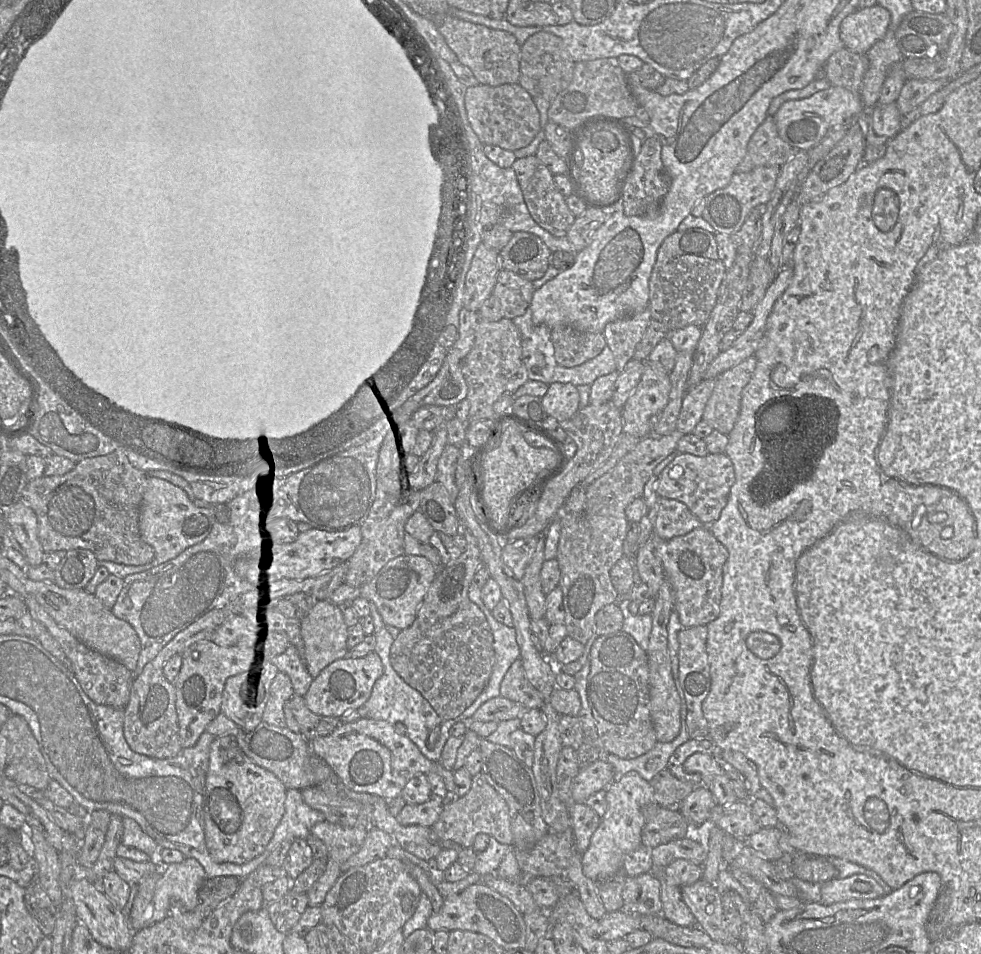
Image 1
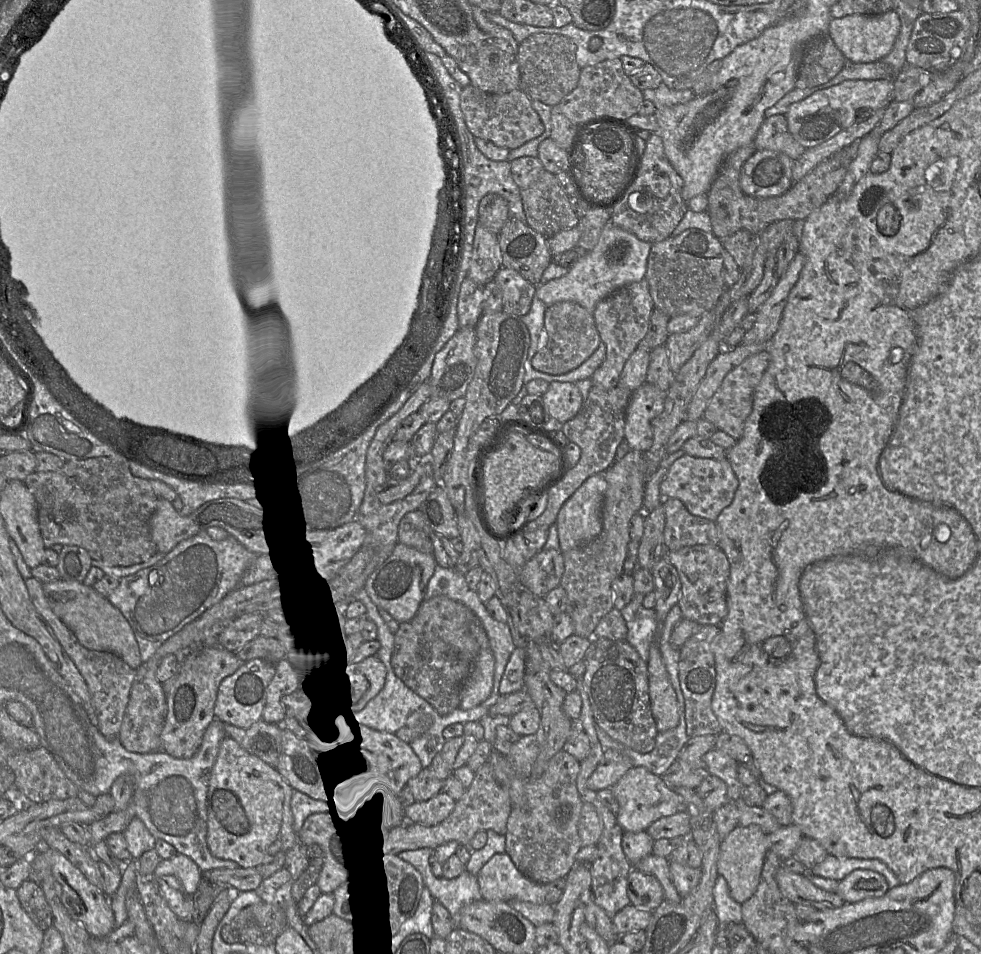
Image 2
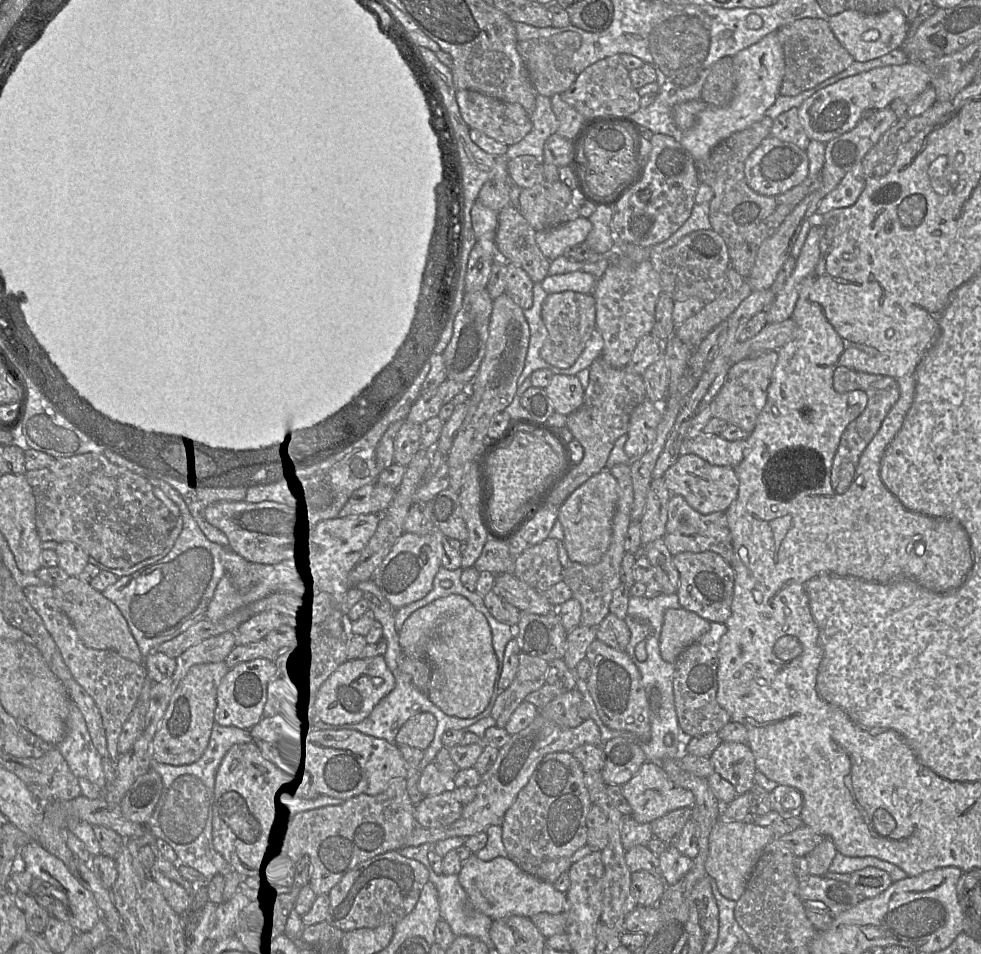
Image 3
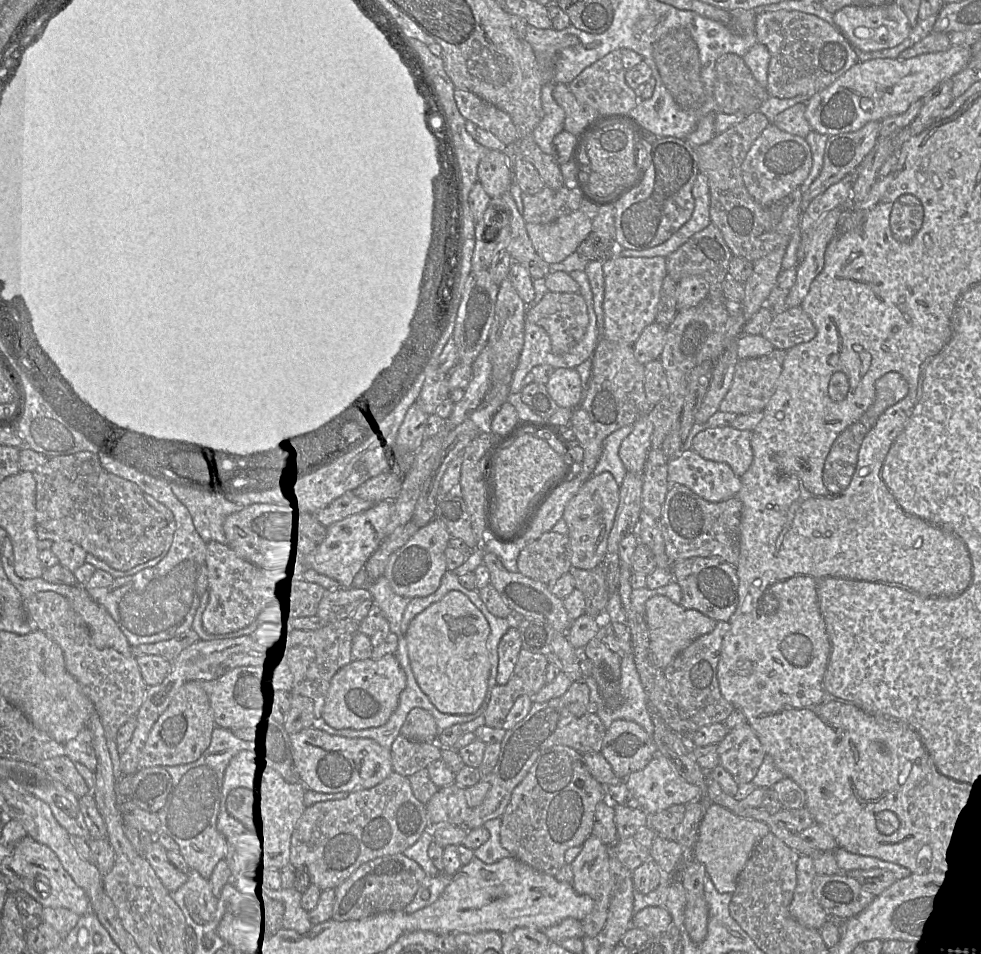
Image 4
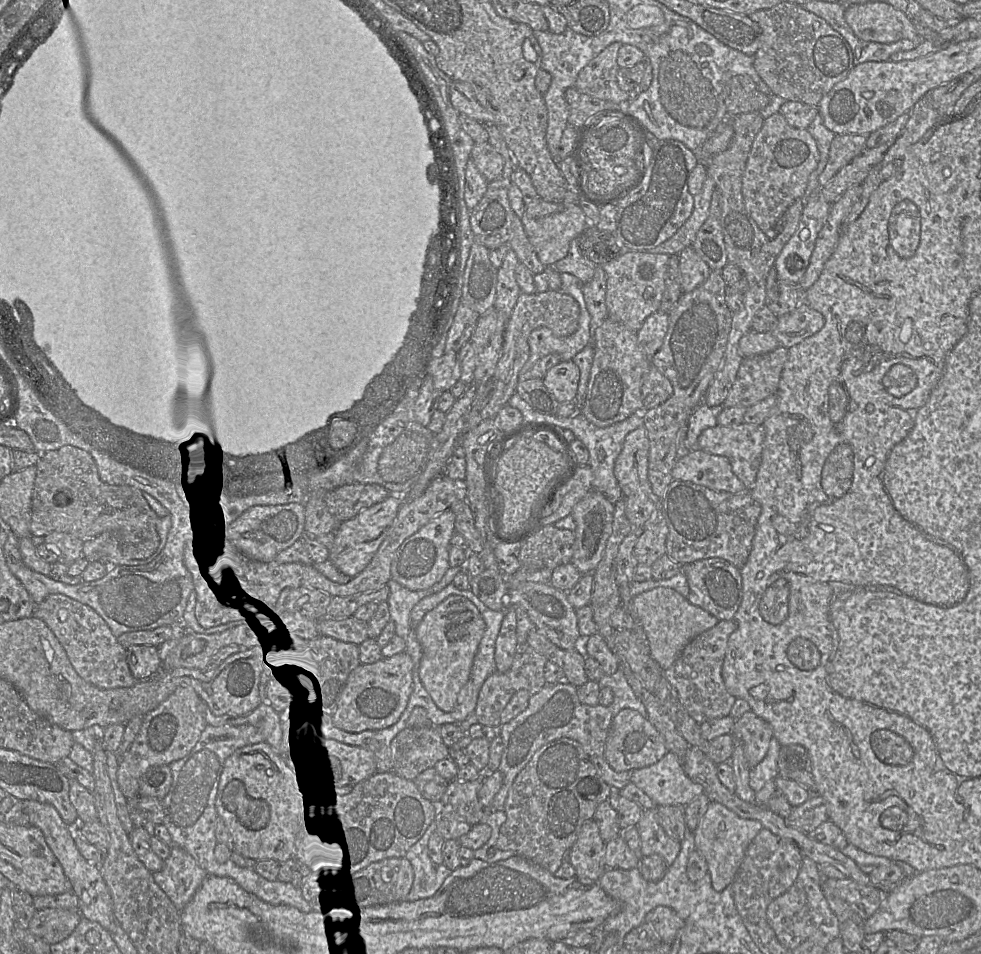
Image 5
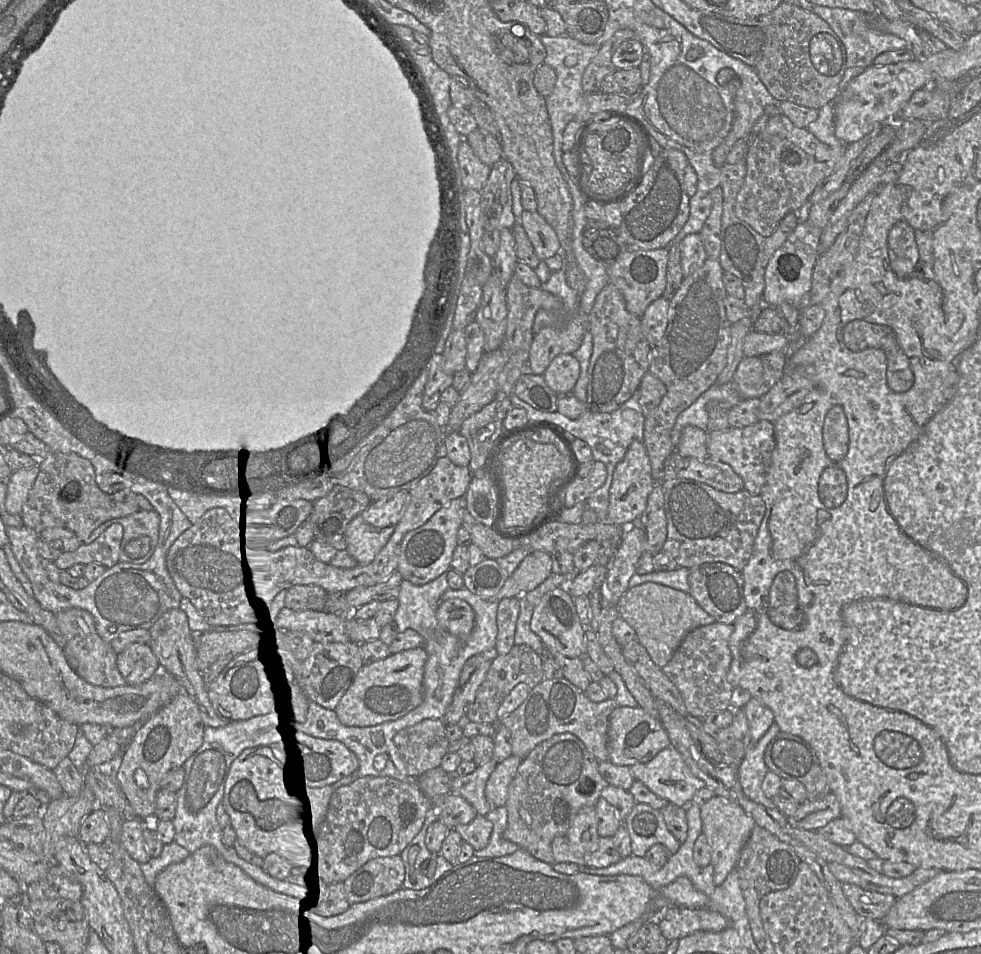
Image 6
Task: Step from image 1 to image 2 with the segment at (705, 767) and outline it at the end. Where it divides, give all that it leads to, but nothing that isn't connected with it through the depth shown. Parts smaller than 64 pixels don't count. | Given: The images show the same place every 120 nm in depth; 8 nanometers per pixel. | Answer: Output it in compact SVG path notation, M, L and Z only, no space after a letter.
M712 749L703 755L709 774L723 780L727 786L729 802L741 800L741 783L738 779L739 763L724 752Z

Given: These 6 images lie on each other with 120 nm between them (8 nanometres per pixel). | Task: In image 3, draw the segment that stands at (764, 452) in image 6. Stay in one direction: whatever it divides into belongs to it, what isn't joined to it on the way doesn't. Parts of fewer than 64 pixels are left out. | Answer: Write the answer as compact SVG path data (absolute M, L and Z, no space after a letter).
M702 432L690 440L690 451L711 465L735 468L744 457L745 443L746 439L730 441Z

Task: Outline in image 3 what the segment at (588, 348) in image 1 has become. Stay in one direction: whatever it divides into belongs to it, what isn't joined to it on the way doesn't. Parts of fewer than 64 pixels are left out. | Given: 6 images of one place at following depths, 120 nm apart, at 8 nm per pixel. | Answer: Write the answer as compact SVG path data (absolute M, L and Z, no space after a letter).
M560 292L547 295L542 303L541 318L548 336L540 349L540 357L548 364L567 369L585 349L595 327L595 300L593 295L576 292Z

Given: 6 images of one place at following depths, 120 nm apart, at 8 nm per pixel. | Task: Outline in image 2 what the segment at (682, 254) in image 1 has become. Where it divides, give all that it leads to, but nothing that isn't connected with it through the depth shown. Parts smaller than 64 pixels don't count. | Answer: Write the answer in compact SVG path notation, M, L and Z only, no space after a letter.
M691 228L677 237L653 243L647 262L645 279L648 282L654 309L670 318L688 314L701 317L712 310L726 290L723 278L723 250L721 239L712 232Z

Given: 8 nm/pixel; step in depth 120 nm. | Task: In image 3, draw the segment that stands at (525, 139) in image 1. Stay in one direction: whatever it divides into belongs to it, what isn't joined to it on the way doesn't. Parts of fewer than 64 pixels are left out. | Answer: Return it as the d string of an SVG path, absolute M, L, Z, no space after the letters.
M457 90L461 116L470 129L476 129L494 140L511 146L518 143L532 127L531 116L518 103L508 103L474 90Z

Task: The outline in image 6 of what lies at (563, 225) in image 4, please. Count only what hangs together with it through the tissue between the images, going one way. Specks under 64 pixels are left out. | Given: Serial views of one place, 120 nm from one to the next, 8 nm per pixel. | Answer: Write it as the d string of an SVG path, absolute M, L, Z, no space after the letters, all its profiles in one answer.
M523 211L518 222L523 227L540 261L560 253L560 242L555 231L537 211Z

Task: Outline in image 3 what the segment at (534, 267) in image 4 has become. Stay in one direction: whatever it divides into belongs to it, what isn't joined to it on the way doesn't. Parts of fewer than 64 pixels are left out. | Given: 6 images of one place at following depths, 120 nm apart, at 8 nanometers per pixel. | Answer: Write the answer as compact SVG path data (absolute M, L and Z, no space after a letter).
M512 205L498 212L497 217L497 255L506 263L522 268L533 284L541 283L548 276L550 261L535 241L536 231Z

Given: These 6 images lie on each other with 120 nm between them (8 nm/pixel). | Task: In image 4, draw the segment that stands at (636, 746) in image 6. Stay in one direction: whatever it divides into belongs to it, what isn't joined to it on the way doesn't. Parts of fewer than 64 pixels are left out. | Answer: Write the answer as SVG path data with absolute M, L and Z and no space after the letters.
M618 719L607 729L601 753L614 774L624 781L629 774L648 765L657 747L652 735L639 724Z

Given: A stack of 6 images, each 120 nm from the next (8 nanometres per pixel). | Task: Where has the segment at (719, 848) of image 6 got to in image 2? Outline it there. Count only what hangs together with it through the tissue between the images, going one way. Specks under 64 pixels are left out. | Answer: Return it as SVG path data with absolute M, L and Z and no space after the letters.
M756 825L737 826L721 840L717 871L720 876L725 878L730 896L739 904L747 901L756 892L768 851L768 835Z

